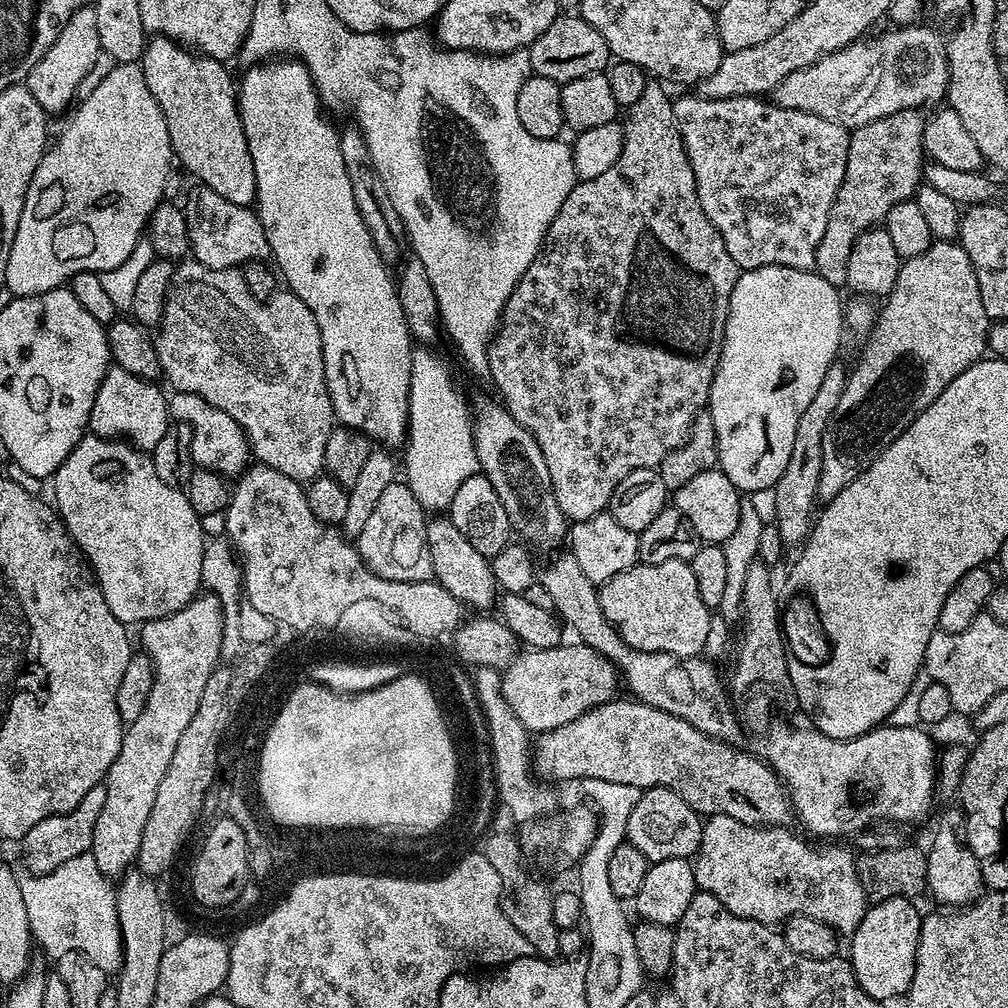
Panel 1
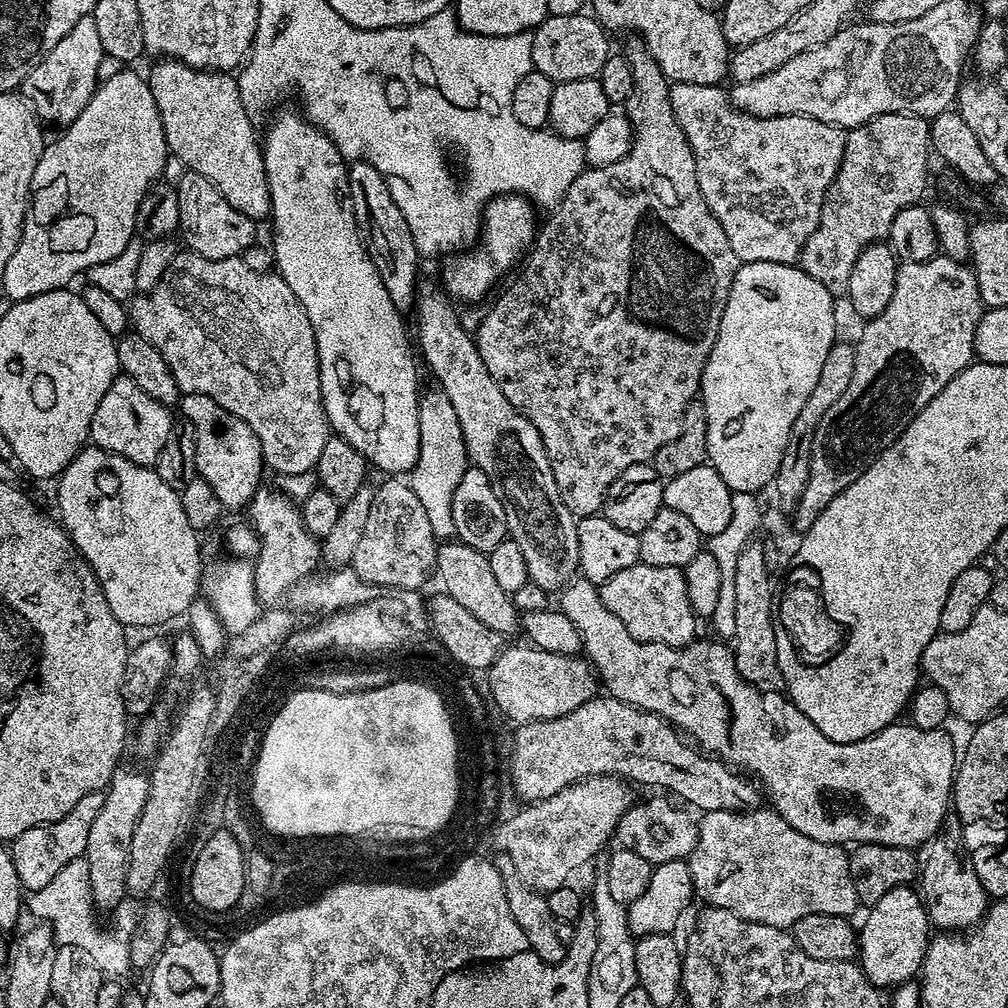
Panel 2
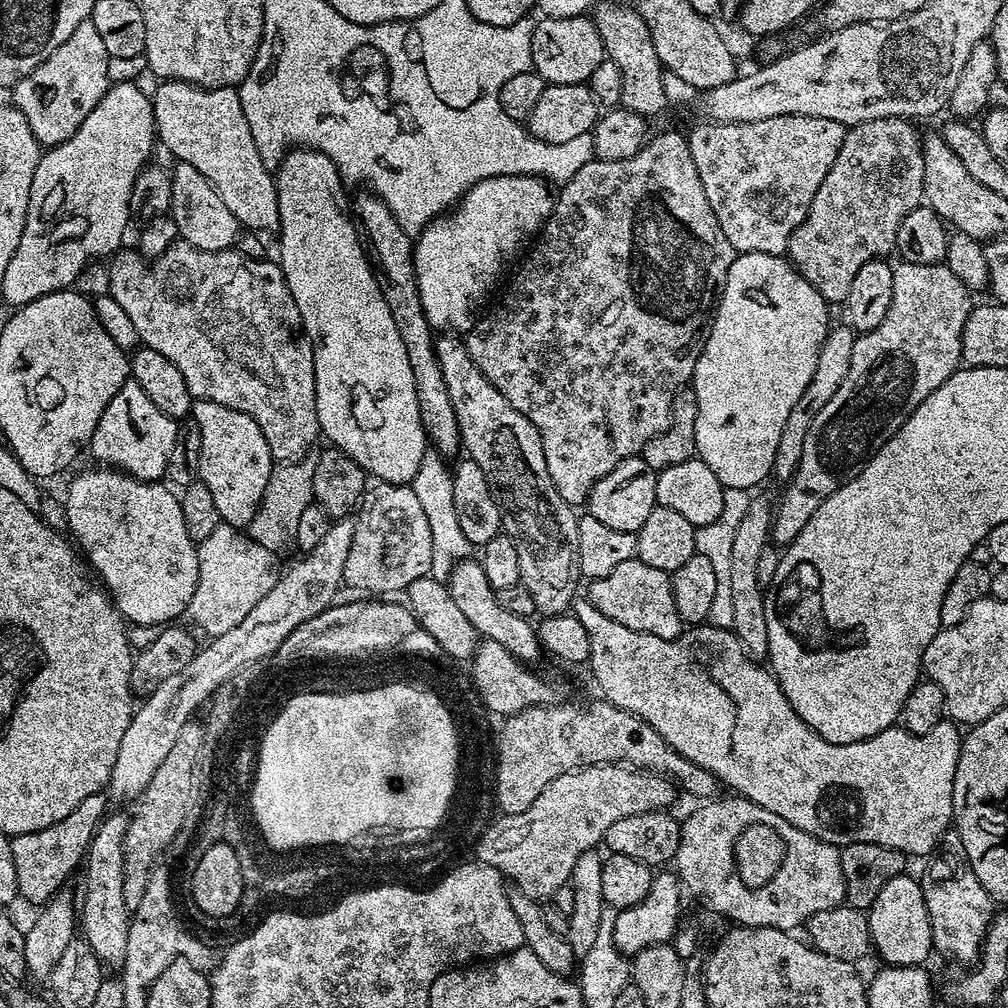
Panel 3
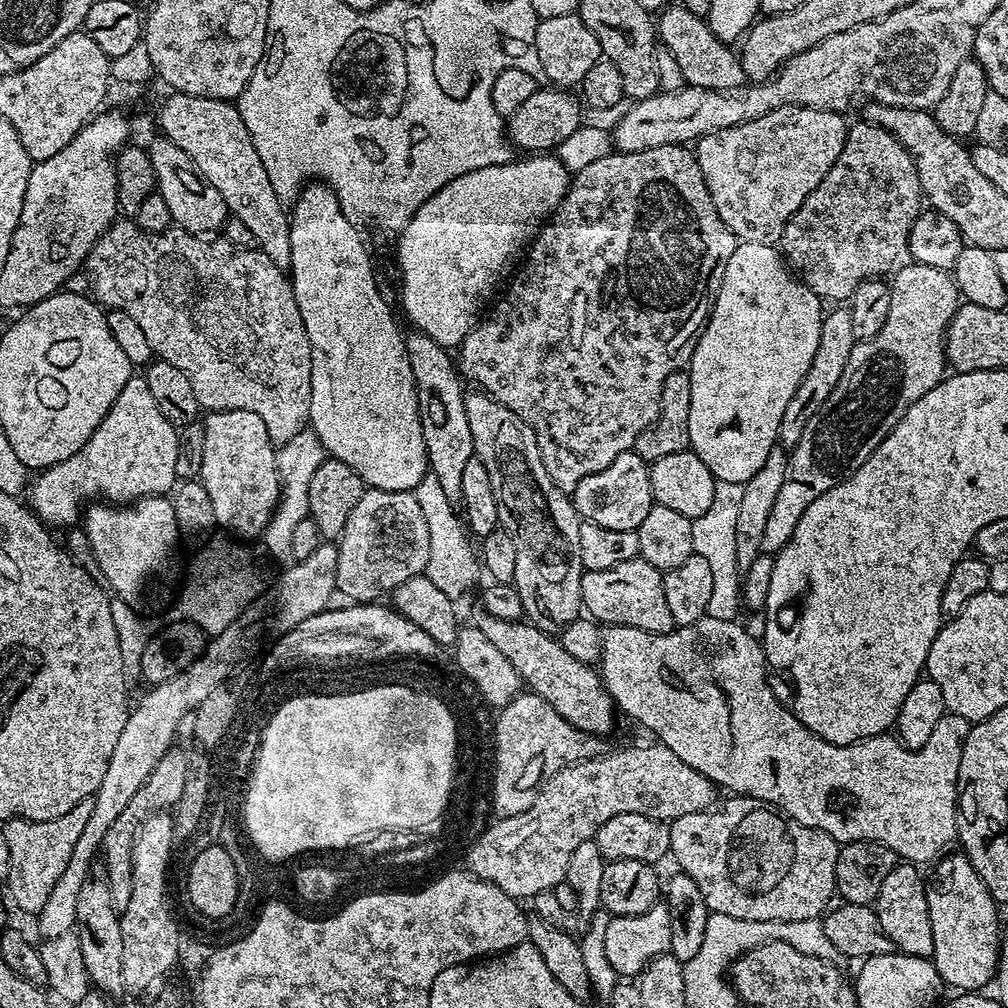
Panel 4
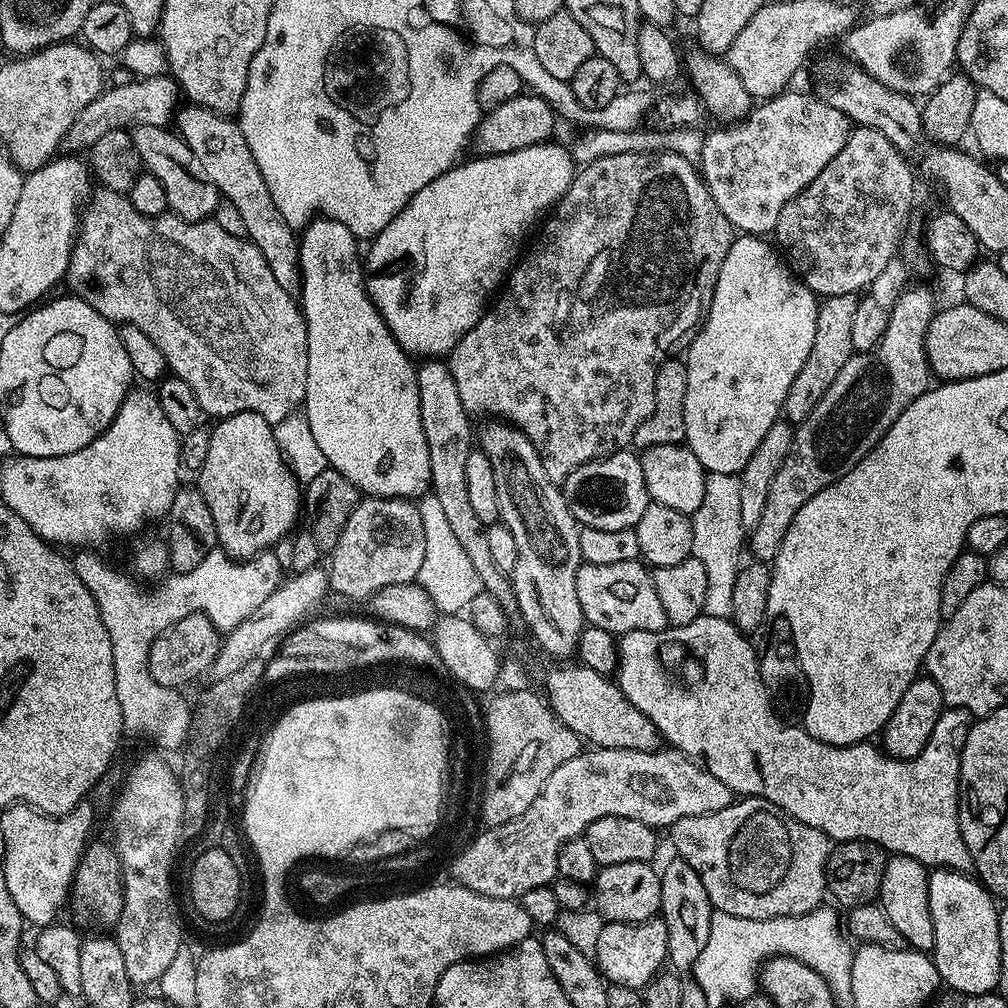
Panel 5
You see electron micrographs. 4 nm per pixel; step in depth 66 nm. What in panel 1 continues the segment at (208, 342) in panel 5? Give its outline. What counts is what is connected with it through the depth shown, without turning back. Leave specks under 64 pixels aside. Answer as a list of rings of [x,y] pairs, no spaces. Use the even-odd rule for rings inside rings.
[[[188,258],[172,273],[172,285],[164,300],[164,313],[160,319],[158,331],[160,333],[155,334],[154,341],[163,379],[168,379],[175,391],[198,394],[206,398],[210,406],[218,406],[218,410],[226,410],[226,414],[230,414],[230,418],[234,418],[234,422],[242,426],[248,439],[251,455],[259,463],[286,474],[286,478],[294,478],[301,482],[314,480],[324,472],[326,438],[330,438],[337,418],[330,402],[330,390],[326,386],[326,366],[322,358],[322,334],[318,334],[318,322],[314,322],[314,314],[310,314],[310,306],[306,306],[306,302],[302,302],[295,294],[287,290],[277,290],[272,293],[270,299],[262,301],[250,292],[250,286],[244,281],[243,271],[235,268],[210,270],[210,266],[202,266],[197,260]]]

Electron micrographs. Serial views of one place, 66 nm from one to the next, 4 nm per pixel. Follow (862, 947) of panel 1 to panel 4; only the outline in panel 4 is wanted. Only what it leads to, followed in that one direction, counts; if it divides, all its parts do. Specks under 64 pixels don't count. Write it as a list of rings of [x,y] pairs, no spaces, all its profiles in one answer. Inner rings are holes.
[[[897,863],[896,868],[886,874],[874,907],[882,930],[886,930],[886,938],[894,942],[896,951],[911,956],[931,957],[934,930],[930,930],[930,906],[926,906],[926,880],[923,875],[920,877],[920,872],[921,869],[915,864]]]

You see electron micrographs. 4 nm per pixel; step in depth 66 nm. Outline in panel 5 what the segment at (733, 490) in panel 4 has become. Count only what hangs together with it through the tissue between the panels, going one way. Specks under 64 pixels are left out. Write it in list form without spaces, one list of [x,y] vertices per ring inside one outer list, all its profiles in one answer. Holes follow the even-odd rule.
[[[718,474],[706,475],[706,494],[702,496],[702,506],[692,513],[692,556],[706,569],[706,602],[703,615],[722,618],[731,617],[733,605],[734,582],[742,567],[740,551],[746,548],[746,529],[742,526],[742,509],[738,490],[739,475]]]

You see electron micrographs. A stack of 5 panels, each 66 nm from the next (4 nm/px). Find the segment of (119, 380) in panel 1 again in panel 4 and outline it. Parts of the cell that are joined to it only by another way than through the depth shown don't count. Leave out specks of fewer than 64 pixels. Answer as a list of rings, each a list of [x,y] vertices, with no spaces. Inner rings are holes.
[[[133,374],[126,382],[126,386],[122,386],[122,394],[114,398],[114,406],[110,406],[106,418],[102,418],[90,442],[86,442],[86,446],[82,446],[78,454],[70,454],[66,462],[37,471],[31,477],[26,489],[26,503],[45,524],[55,526],[55,524],[72,524],[75,520],[77,523],[85,507],[84,500],[92,502],[99,498],[109,504],[123,506],[144,496],[162,496],[171,493],[178,480],[176,463],[179,437],[178,428],[168,422],[158,408],[145,377]]]

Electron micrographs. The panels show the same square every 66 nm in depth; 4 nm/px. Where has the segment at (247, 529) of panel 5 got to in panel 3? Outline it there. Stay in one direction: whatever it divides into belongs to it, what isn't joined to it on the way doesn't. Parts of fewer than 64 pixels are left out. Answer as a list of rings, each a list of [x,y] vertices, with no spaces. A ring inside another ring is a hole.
[[[196,400],[190,418],[198,426],[198,434],[202,434],[199,483],[210,490],[221,521],[243,529],[260,511],[274,467],[270,446],[266,446],[266,434],[262,434],[258,422],[254,422],[250,414],[230,410],[209,400]]]

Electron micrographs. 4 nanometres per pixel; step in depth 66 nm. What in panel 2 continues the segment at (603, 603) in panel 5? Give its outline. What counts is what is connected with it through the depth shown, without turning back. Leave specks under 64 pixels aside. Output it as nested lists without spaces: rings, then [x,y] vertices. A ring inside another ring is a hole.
[[[638,563],[626,570],[618,570],[614,578],[599,585],[599,590],[602,602],[618,617],[622,626],[630,630],[635,640],[681,648],[697,639],[698,617],[690,606],[686,578],[681,569],[674,566],[652,568]]]

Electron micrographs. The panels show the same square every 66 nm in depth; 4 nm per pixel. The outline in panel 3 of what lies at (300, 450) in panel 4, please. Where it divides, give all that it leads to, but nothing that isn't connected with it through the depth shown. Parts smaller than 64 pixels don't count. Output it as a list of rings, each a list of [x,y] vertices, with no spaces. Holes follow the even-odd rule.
[[[309,454],[303,460],[280,462],[273,467],[270,482],[264,491],[264,501],[260,503],[260,511],[246,526],[251,540],[266,546],[266,550],[277,554],[283,553],[283,548],[295,541],[298,518],[305,512],[306,506],[314,502],[312,491],[314,490],[315,465],[316,456]]]

